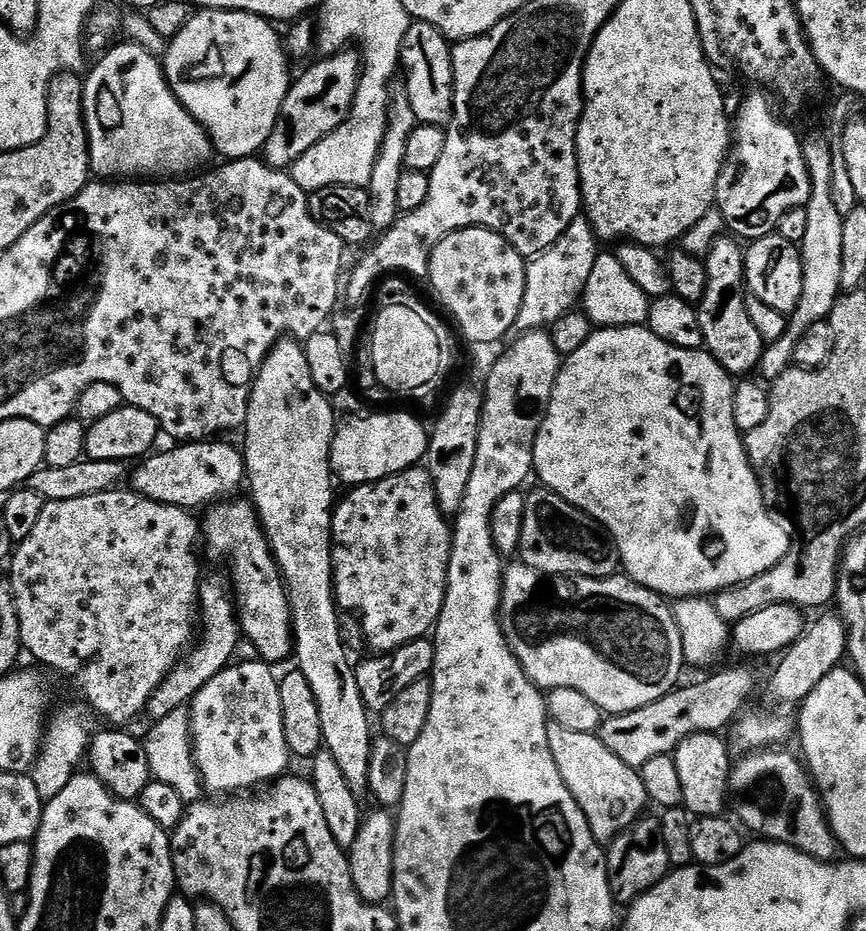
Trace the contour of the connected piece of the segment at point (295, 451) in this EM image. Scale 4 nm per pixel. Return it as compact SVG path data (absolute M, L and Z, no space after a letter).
M285 338L279 340L270 350L270 354L264 359L263 366L256 374L256 380L252 384L252 393L248 399L248 413L246 422L242 429L244 444L244 470L246 473L246 488L250 493L252 507L256 509L257 516L260 517L260 526L264 529L264 535L268 538L268 545L272 547L272 556L276 559L276 565L280 567L280 578L284 581L284 587L288 589L288 605L292 611L292 634L294 637L294 661L295 667L302 674L306 674L306 682L310 682L310 690L314 690L314 699L318 702L318 714L322 718L322 738L324 748L332 757L334 762L338 762L338 770L342 770L342 775L346 782L350 782L350 790L358 798L369 795L368 779L370 778L370 754L372 753L372 724L368 707L362 702L362 694L358 694L358 682L356 681L356 669L353 661L348 661L348 652L344 649L344 640L340 637L340 616L336 603L336 589L332 579L332 513L334 511L334 499L332 500L332 484L334 477L332 474L332 460L330 450L332 449L332 439L338 427L336 412L332 409L333 401L314 386L314 378L310 378L310 362L306 362L306 354L301 341L295 338Z

